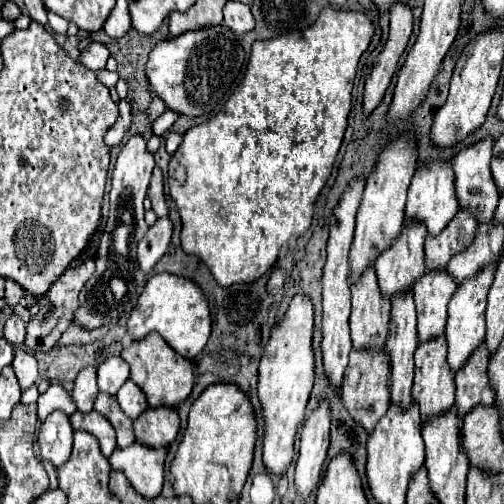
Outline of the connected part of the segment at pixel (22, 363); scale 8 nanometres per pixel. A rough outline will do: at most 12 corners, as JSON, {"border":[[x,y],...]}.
{"border":[[26,350],[14,352],[12,368],[26,390],[38,380],[36,358]]}

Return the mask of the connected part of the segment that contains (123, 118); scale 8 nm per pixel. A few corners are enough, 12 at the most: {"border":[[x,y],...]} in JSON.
{"border":[[120,100],[120,116],[106,134],[108,146],[120,144],[132,124],[132,108]]}

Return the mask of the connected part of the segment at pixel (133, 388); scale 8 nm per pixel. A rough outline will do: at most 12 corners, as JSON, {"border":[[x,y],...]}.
{"border":[[130,380],[116,400],[124,414],[136,420],[148,408],[144,392]]}

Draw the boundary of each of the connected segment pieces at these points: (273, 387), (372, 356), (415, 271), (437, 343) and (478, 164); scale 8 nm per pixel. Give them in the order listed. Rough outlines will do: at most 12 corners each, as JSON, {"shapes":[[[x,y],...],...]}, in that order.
{"shapes":[[[296,294],[258,368],[264,464],[284,474],[314,386],[314,306]],[[352,348],[342,400],[366,432],[390,408],[386,350]],[[402,226],[374,264],[380,290],[410,290],[424,270],[426,228]],[[446,336],[420,344],[412,398],[422,420],[454,404]],[[488,136],[454,158],[458,202],[478,222],[498,206]]]}

